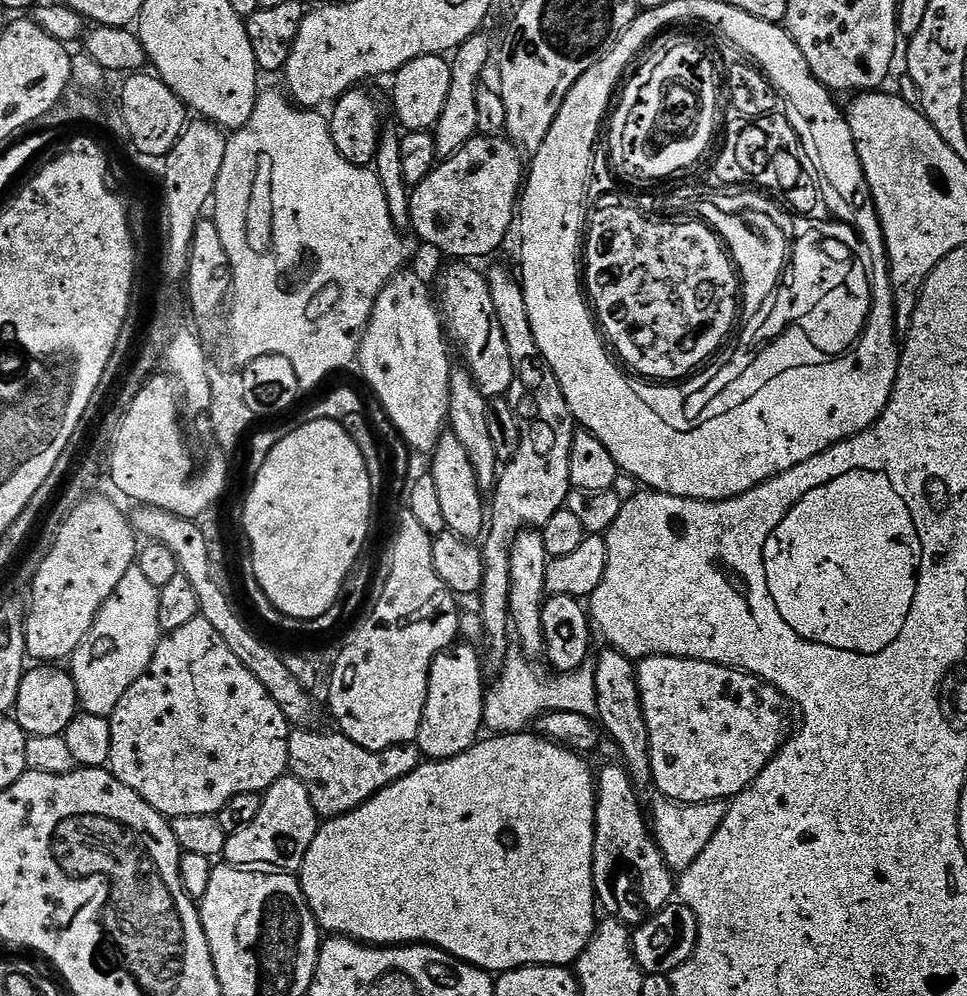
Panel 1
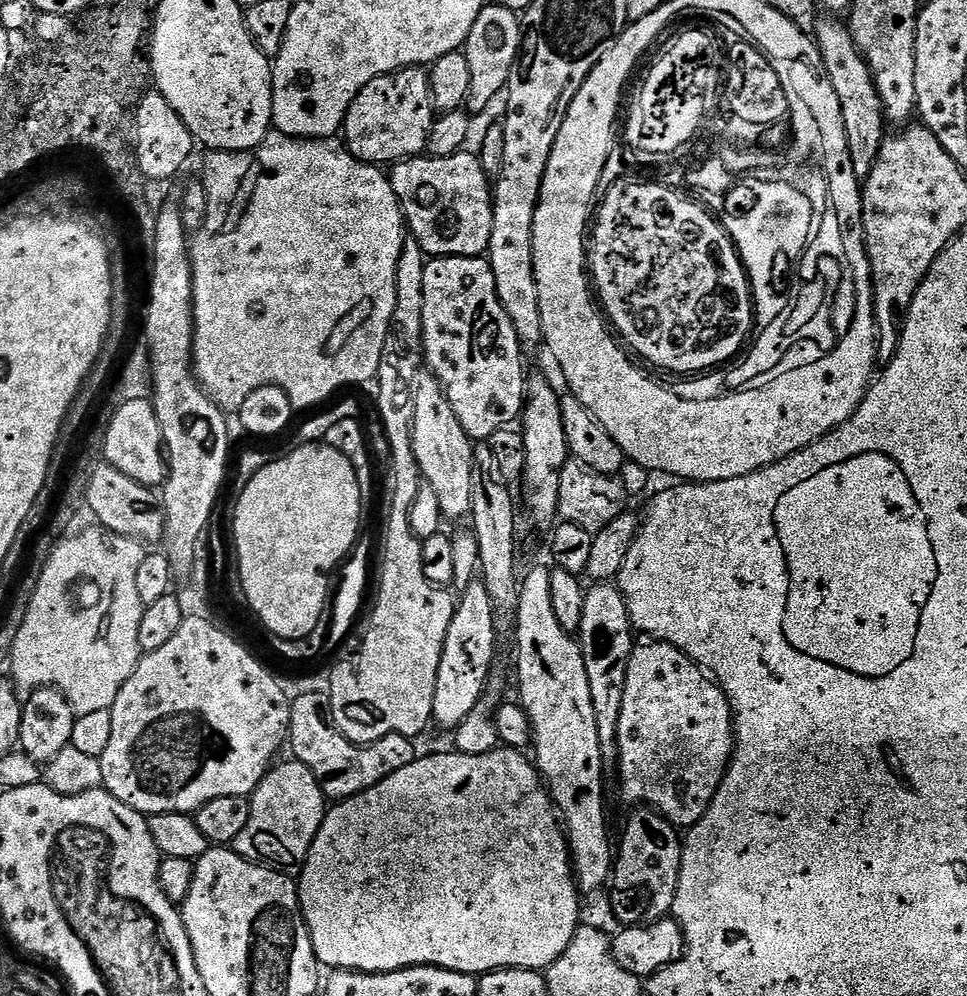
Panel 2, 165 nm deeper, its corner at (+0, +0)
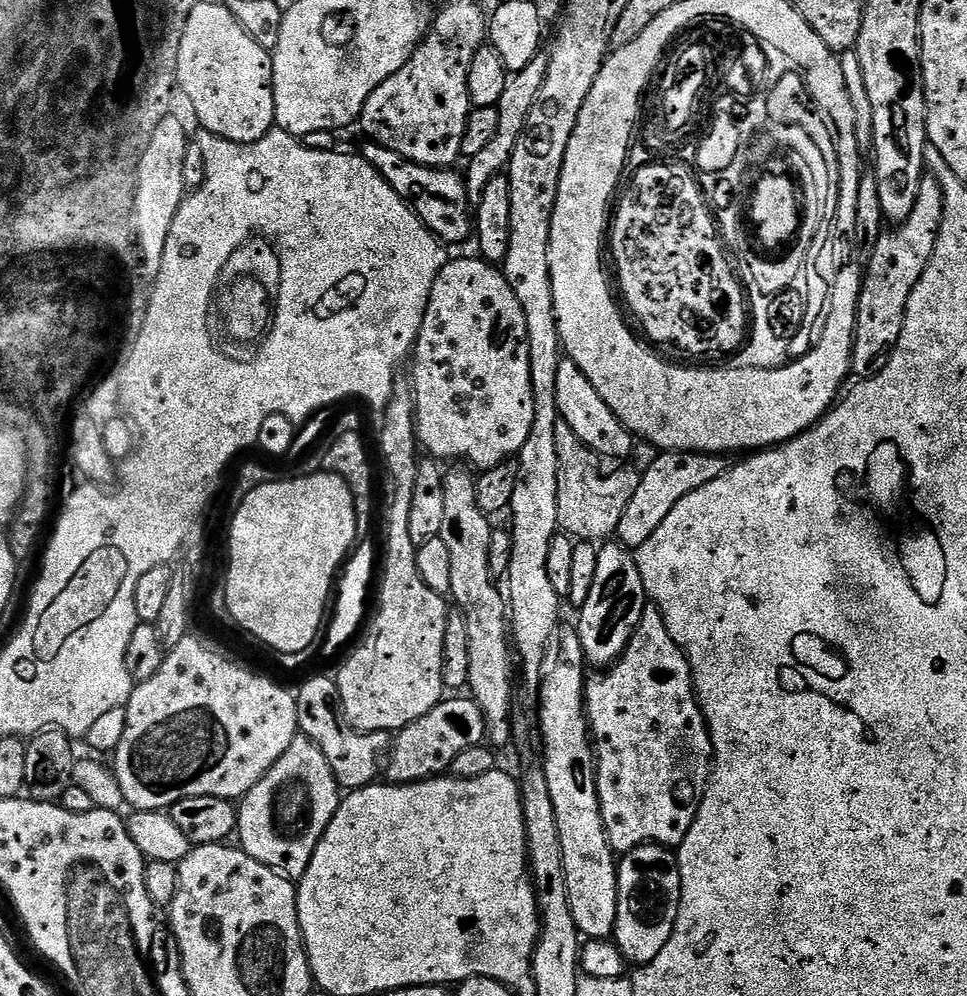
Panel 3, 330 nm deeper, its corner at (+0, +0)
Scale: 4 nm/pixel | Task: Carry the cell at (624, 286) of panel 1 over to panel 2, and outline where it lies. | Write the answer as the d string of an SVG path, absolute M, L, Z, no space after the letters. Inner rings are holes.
M623 183L616 184L608 193L607 191L603 193L598 204L598 211L594 216L594 231L590 236L590 276L594 281L599 303L611 327L637 357L640 355L642 359L649 360L650 363L657 364L668 372L704 374L709 370L720 368L721 365L727 364L730 354L736 352L736 344L744 340L744 332L748 332L748 292L744 292L744 266L741 264L741 258L736 251L736 245L732 242L732 237L724 231L719 219L703 203L695 204L690 197L683 196L682 193L675 192L664 184Z

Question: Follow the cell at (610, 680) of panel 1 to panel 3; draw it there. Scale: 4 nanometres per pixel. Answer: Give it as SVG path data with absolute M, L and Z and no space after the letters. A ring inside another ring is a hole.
M643 844L619 857L618 867L618 918L614 942L632 966L654 962L670 934L674 934L674 922L678 918L682 878L680 862L673 849L663 844Z

